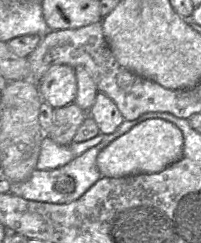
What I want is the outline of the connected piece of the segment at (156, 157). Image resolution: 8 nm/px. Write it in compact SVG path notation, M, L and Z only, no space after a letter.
M161 119L145 120L111 142L97 156L102 177L158 173L183 157L183 135L172 123Z

